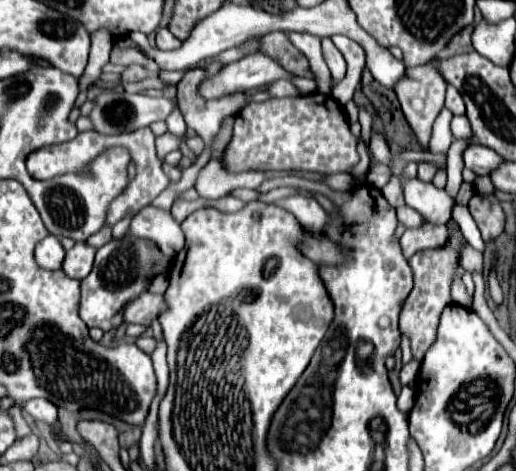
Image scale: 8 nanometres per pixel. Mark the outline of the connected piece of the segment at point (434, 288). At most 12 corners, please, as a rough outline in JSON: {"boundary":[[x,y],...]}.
{"boundary":[[449,231],[443,247],[409,259],[413,289],[399,331],[417,361],[437,339],[451,305],[451,285],[463,277],[465,237]]}

